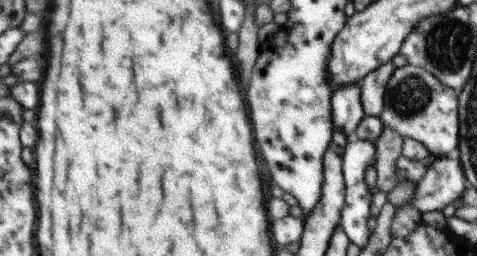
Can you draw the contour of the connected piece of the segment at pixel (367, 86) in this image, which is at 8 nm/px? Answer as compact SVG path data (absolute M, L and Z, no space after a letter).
M391 61L383 63L358 83L358 87L361 89L362 109L365 114L374 117L380 115L384 105L385 85L394 70Z

